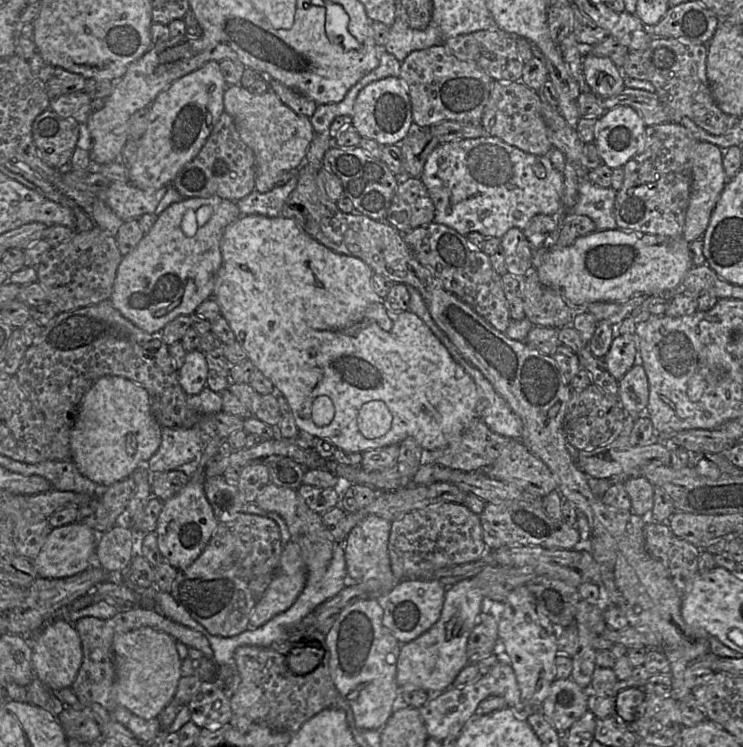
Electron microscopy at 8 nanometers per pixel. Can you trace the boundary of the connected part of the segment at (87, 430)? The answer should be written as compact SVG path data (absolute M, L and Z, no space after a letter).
M102 376L84 394L78 405L77 412L70 432L71 461L76 465L76 467L82 475L84 475L85 477L87 477L88 479L92 480L94 483L100 486L109 487L110 485L131 476L134 470L147 463L147 461L158 450L161 444L161 429L162 427L152 414L149 393L145 388L138 385L134 381L124 378L122 376Z

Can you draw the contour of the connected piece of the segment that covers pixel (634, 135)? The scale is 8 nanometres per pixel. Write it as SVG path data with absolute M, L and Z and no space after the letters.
M632 107L607 110L596 123L594 143L603 163L611 169L623 167L643 151L646 124Z

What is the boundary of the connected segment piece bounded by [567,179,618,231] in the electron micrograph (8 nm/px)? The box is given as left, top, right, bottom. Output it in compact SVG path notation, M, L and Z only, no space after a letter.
M581 179L578 188L578 202L567 213L585 215L591 218L597 230L618 229L614 217L614 204L617 191L611 186L600 187L589 179Z

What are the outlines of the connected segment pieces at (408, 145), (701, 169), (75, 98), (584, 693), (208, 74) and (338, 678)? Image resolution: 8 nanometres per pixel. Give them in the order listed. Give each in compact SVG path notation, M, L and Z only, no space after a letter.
M412 123L408 134L399 143L403 161L403 174L400 176L420 177L428 156L439 144L430 127Z
M696 140L692 146L692 185L682 235L687 242L691 243L704 235L711 213L727 181L720 147L706 141Z
M77 91L50 99L49 109L62 118L86 124L93 112L91 102L92 99L87 93Z
M572 679L554 680L541 712L557 731L567 731L588 711L588 690Z
M210 60L197 70L174 81L162 91L151 104L146 131L139 141L135 161L128 167L130 182L139 189L158 190L168 187L184 165L190 162L201 150L224 111L224 92L227 87L220 70L219 62Z
M358 600L341 609L325 635L334 684L350 706L360 730L381 731L398 705L405 705L396 680L401 644L384 627L383 614L384 609L377 600Z

